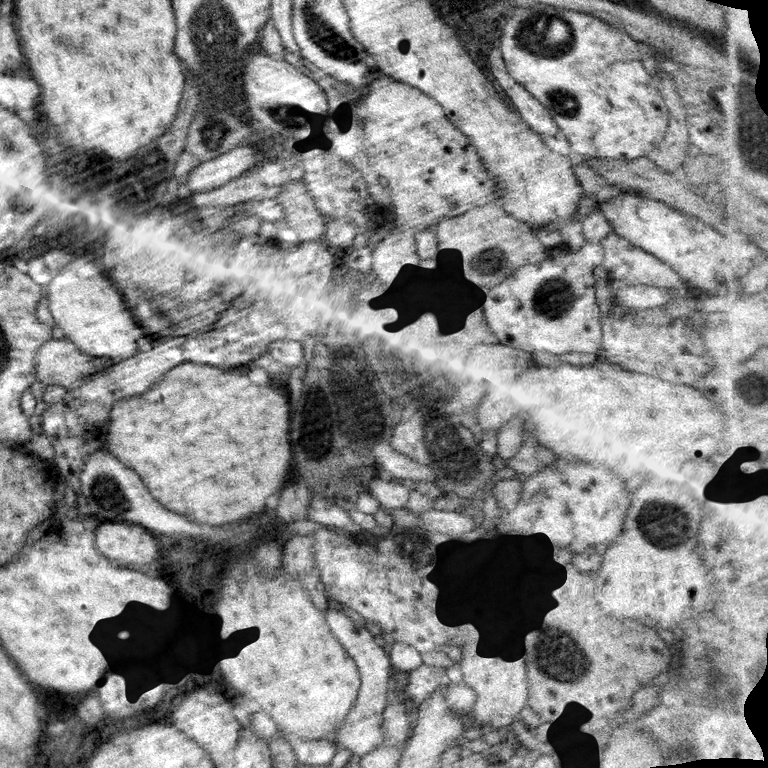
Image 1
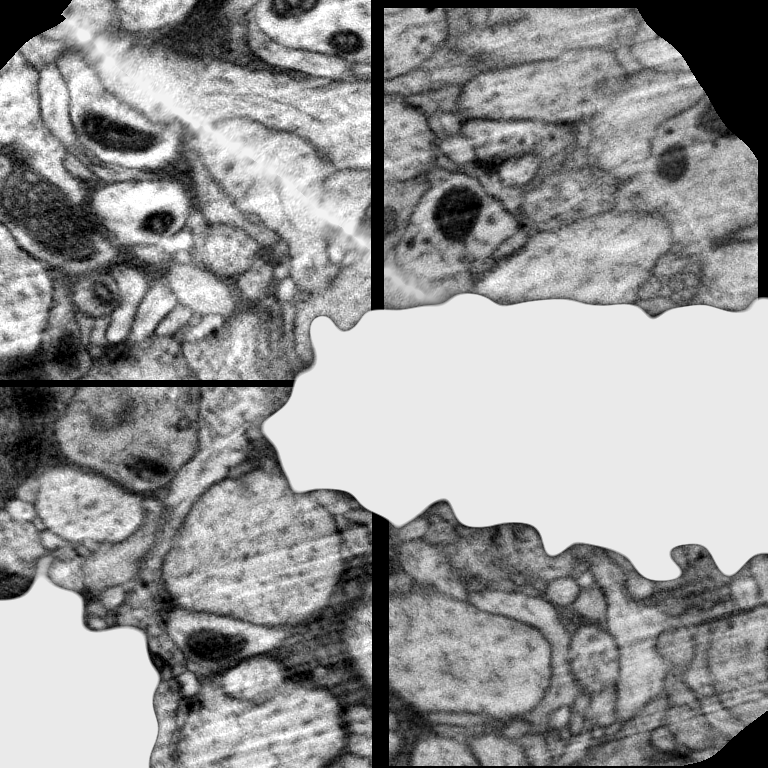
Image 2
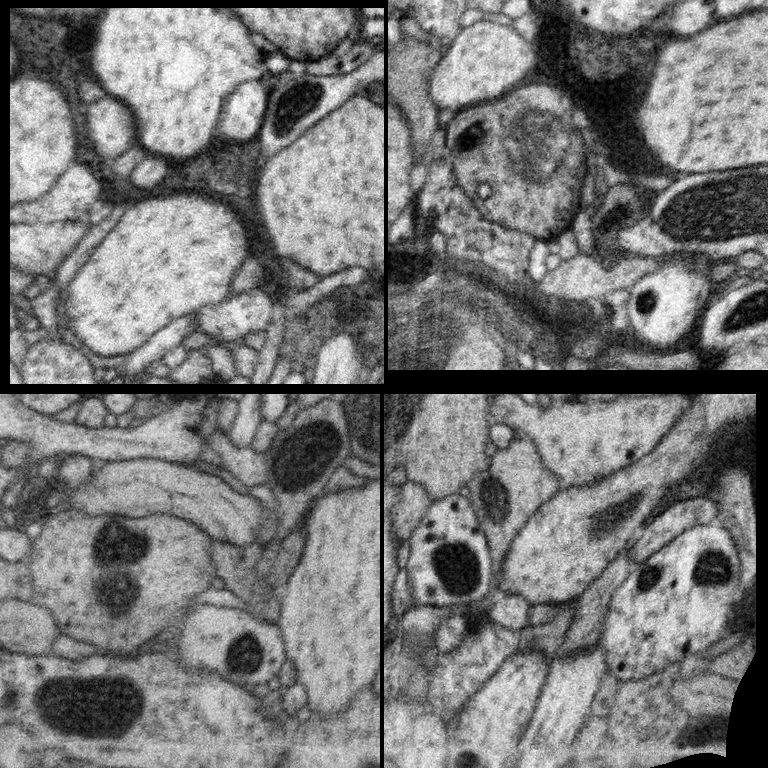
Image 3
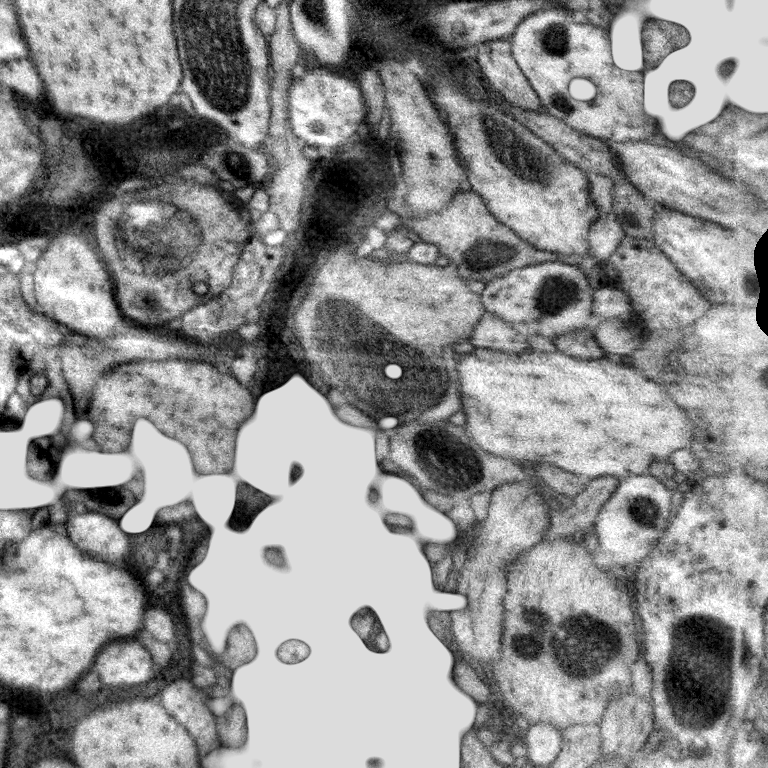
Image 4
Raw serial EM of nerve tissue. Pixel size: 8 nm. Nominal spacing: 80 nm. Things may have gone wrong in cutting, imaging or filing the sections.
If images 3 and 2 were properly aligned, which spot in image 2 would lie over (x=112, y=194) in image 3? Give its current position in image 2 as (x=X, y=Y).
(x=411, y=730)

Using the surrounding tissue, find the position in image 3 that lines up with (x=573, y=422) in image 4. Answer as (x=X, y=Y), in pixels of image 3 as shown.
(x=339, y=581)

